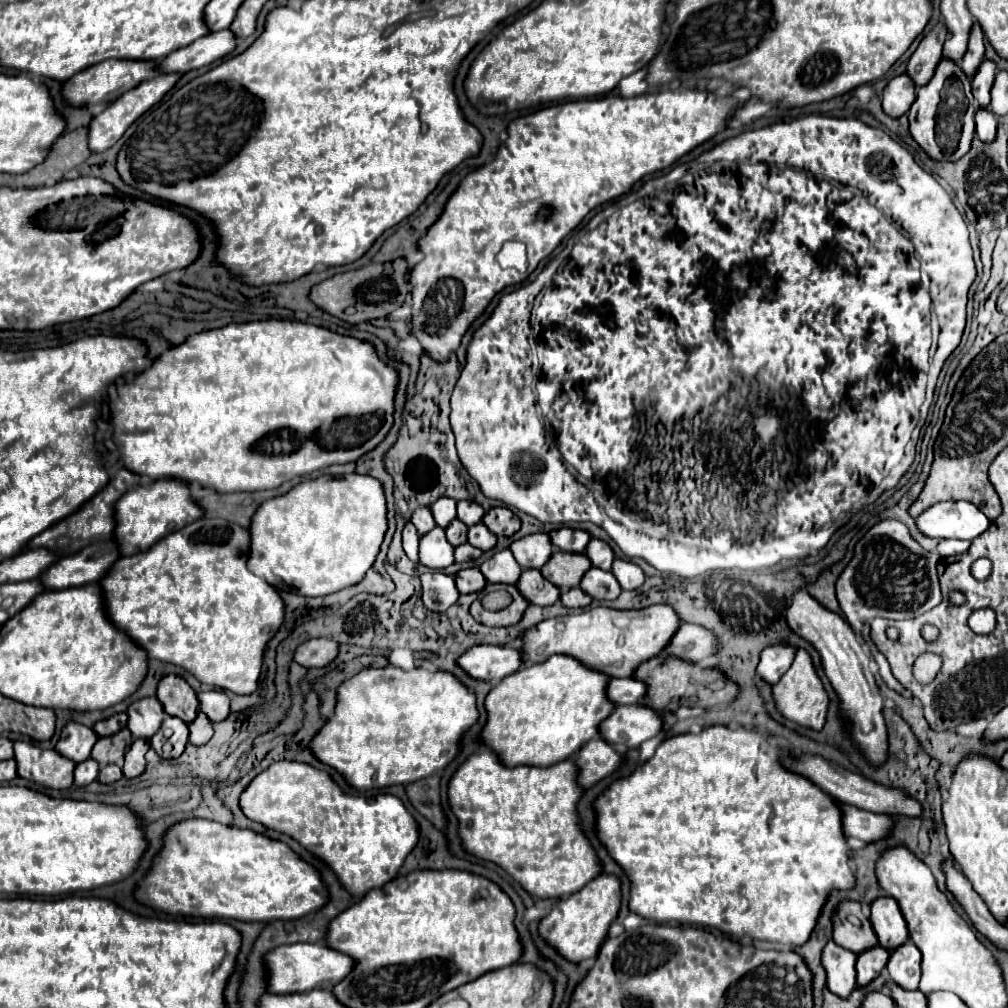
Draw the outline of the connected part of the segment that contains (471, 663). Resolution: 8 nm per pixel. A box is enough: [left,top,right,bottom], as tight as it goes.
[459,644,523,680]

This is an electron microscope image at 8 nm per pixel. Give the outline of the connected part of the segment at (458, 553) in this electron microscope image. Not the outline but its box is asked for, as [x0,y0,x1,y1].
[455,544,483,564]

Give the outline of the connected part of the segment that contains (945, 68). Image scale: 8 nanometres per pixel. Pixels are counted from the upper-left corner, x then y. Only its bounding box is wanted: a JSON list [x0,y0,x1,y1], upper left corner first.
[909,60,971,160]

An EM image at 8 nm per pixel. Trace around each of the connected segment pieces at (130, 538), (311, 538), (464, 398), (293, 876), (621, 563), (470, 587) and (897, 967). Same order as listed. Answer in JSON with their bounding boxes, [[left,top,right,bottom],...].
[[117,478,205,556],[247,474,387,596],[449,113,977,578],[135,818,329,922],[611,558,645,590],[455,566,487,594],[887,940,921,990]]

